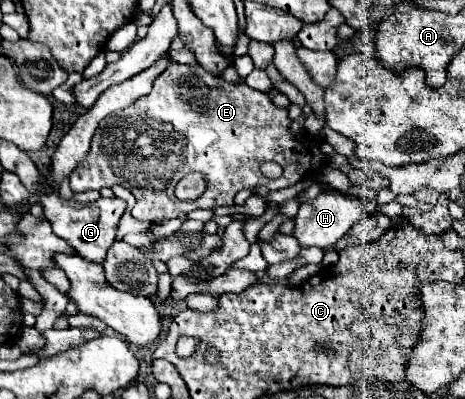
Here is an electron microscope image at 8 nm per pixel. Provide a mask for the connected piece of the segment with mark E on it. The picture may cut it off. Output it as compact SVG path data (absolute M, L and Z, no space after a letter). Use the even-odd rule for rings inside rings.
M173 62L157 80L153 90L147 96L141 96L135 104L129 108L113 114L115 120L107 120L107 130L97 130L101 134L95 134L95 150L91 150L89 160L83 162L73 170L69 176L69 186L73 192L85 192L85 190L101 190L103 186L113 186L121 184L133 192L137 198L133 206L133 218L143 220L143 222L163 222L169 218L179 218L181 214L189 214L195 209L212 209L213 206L231 206L233 198L239 190L243 188L255 188L255 186L265 186L269 190L279 190L297 184L305 174L313 174L321 166L333 166L347 174L353 184L361 184L373 190L381 190L389 186L389 180L369 172L369 170L359 170L351 166L343 156L335 154L331 158L326 155L333 155L334 148L323 141L319 152L319 144L315 140L309 140L309 144L297 142L289 134L289 116L285 108L277 108L265 92L253 90L247 84L231 84L223 80L221 76L215 76L211 72L199 74L201 66L183 66ZM273 160L283 168L283 176L277 180L269 180L263 176L259 170L261 162ZM189 172L201 172L205 174L207 188L203 195L196 200L179 200L175 196L175 186L179 178L183 178Z

